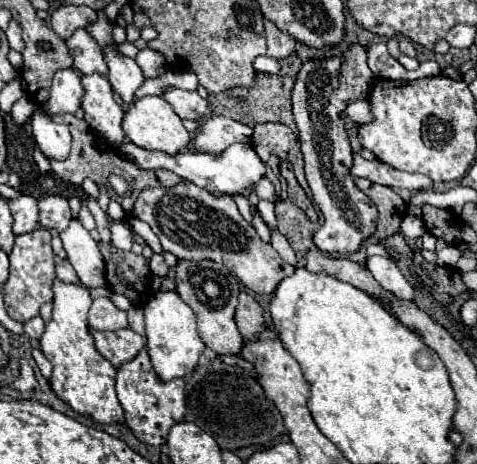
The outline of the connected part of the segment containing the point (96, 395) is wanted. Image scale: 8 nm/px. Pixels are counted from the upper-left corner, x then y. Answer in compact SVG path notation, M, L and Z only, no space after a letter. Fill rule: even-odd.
M54 280L54 312L52 320L46 324L46 330L40 338L40 350L54 366L52 370L52 390L54 394L70 404L72 410L78 414L86 414L96 422L110 424L110 422L124 422L122 406L116 398L114 380L116 380L116 368L98 354L94 348L94 340L88 334L88 322L86 314L92 306L92 298L86 286L82 284L64 284L62 280Z

